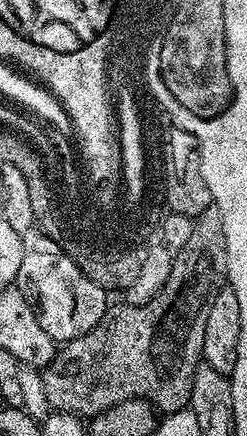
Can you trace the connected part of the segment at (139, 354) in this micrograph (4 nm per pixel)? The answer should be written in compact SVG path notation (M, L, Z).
M213 205L203 208L194 218L188 247L180 256L170 280L166 280L162 292L158 292L154 300L141 306L113 305L90 332L57 349L54 360L42 370L46 399L51 409L62 414L93 416L132 398L144 399L164 414L185 409L192 400L194 372L202 362L206 315L210 313L210 304L214 304L214 296L225 289L227 281L226 236L222 232L222 216Z

